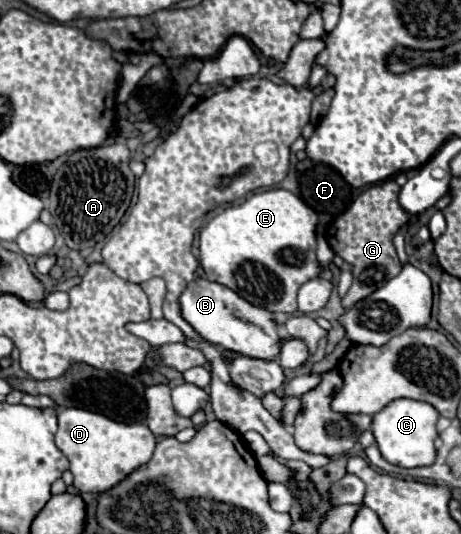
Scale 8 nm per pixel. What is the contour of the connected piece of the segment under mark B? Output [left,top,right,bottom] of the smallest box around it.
[179,279,283,361]

